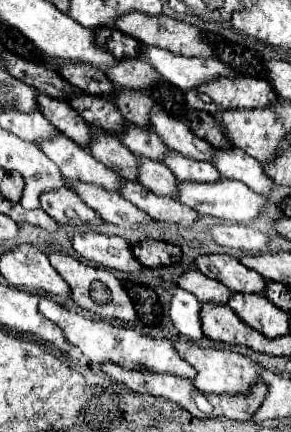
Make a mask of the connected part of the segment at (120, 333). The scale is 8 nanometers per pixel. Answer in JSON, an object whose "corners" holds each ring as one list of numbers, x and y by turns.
{"corners":[[40,296,38,308,40,308,40,314,44,318,48,318,52,324,56,324,62,330,64,338,92,362,116,362,128,370,136,368,136,366,144,366,150,372,168,372,168,374,176,374,176,376,182,376,188,380,194,380,194,376,196,376,196,370,178,356,178,352,172,348,170,340,152,338,152,336,142,334,136,328,112,324,106,320,90,320,82,314,68,310,64,304,58,304,48,296]]}

